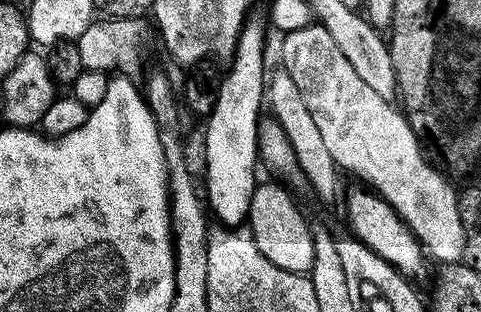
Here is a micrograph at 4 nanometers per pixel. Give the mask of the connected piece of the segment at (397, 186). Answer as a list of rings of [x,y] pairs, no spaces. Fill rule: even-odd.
[[[309,24],[289,30],[283,35],[284,60],[282,66],[288,70],[290,76],[298,86],[298,91],[305,97],[306,107],[310,110],[327,151],[341,171],[349,170],[362,178],[373,191],[385,199],[397,211],[409,230],[416,235],[420,245],[429,255],[437,258],[440,264],[456,264],[465,257],[464,229],[460,215],[457,187],[452,187],[430,163],[424,159],[420,151],[421,139],[418,137],[407,117],[399,109],[392,107],[389,99],[378,96],[370,84],[365,84],[362,76],[354,72],[354,64],[338,52],[338,44],[334,44],[334,36],[326,32],[326,28],[319,24]]]

